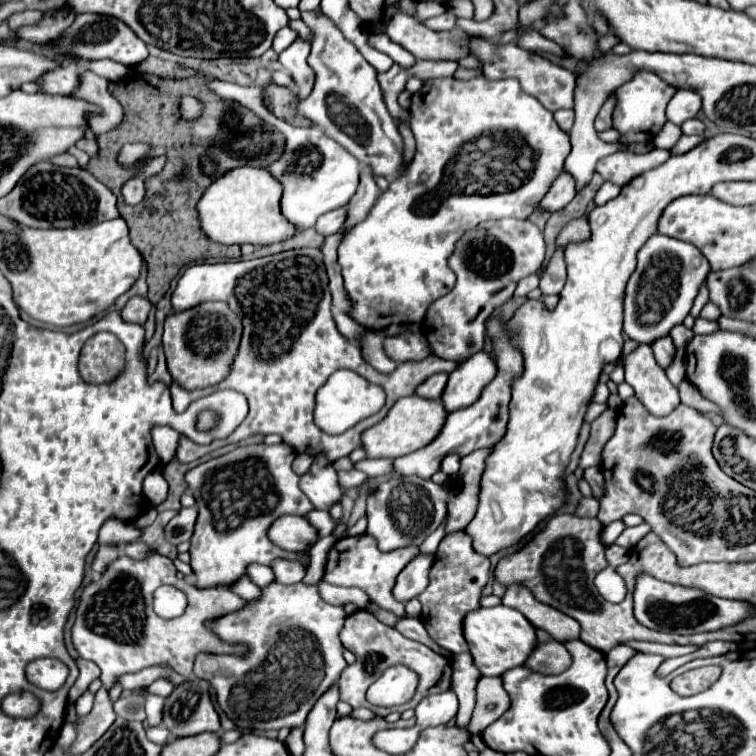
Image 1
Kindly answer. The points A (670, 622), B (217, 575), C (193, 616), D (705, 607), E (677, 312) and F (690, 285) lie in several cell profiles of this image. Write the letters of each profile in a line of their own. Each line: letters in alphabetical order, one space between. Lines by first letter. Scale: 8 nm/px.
A D
B
C
E F

